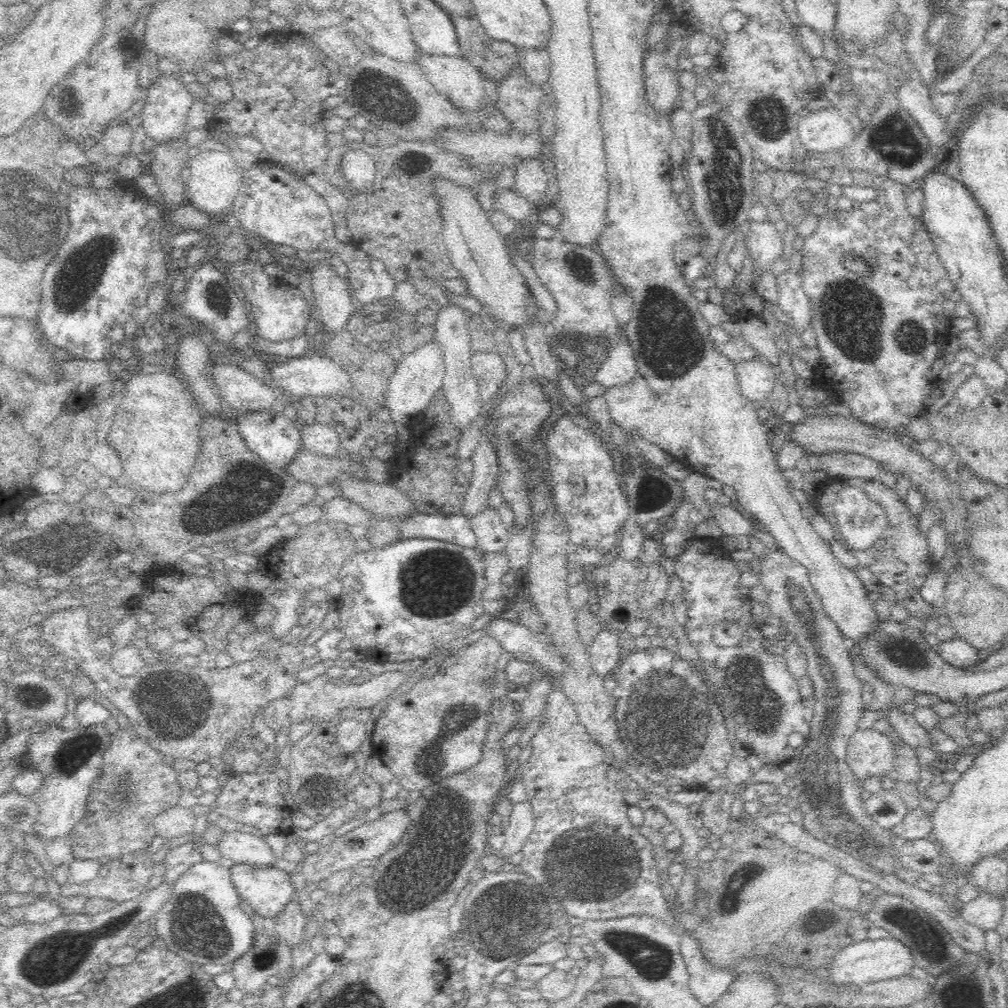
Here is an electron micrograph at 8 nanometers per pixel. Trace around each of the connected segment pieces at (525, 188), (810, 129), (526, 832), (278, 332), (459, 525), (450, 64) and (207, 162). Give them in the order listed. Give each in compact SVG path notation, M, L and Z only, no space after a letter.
M541 158L529 159L516 166L514 190L536 207L545 203L549 178Z
M818 110L800 122L800 140L812 152L830 152L850 144L854 132L836 110Z
M526 800L522 803L514 804L510 816L510 824L508 824L508 828L504 832L506 842L499 851L504 861L521 852L526 840L532 834L533 827L534 816L530 803Z
M256 260L230 264L230 268L224 270L224 276L237 296L252 308L253 334L258 334L260 338L272 343L290 340L305 333L304 328L310 318L310 307L296 286L286 284L282 277L269 276L263 272L263 265L260 266L260 262Z
M416 513L409 519L398 521L397 526L406 538L446 541L462 548L474 549L482 555L487 554L478 546L471 519L462 513L448 516Z
M418 50L416 64L426 78L462 110L476 110L484 100L483 74L468 64L466 58L430 56Z
M212 148L200 152L188 160L188 168L190 169L190 175L187 177L186 190L192 198L192 202L187 203L192 205L197 210L205 212L208 216L224 216L233 200L236 198L238 189L240 188L241 179L243 178L244 171L240 168L234 168L234 160L230 154L224 154L224 152L216 152Z

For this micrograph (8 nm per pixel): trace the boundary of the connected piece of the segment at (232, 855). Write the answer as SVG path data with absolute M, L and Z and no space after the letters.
M230 832L222 838L220 846L224 844L240 844L240 848L217 848L217 854L219 850L226 850L226 860L233 860L236 864L248 864L256 865L262 868L274 868L278 867L281 858L272 853L272 849L268 846L268 843L258 836L252 836L252 834L240 834L240 832Z

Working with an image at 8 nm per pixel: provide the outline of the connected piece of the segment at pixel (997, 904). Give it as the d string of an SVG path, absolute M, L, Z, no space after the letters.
M984 891L979 892L980 896L967 902L959 915L984 934L989 930L996 931L1003 919L1003 902L986 895Z

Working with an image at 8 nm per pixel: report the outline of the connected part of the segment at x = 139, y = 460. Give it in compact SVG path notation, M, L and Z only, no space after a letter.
M130 369L127 374L136 374L126 382L124 404L114 418L108 438L122 460L124 472L130 472L134 480L142 480L146 488L178 488L188 482L194 464L203 449L199 428L210 414L195 401L188 385L179 377L161 370L143 374Z

